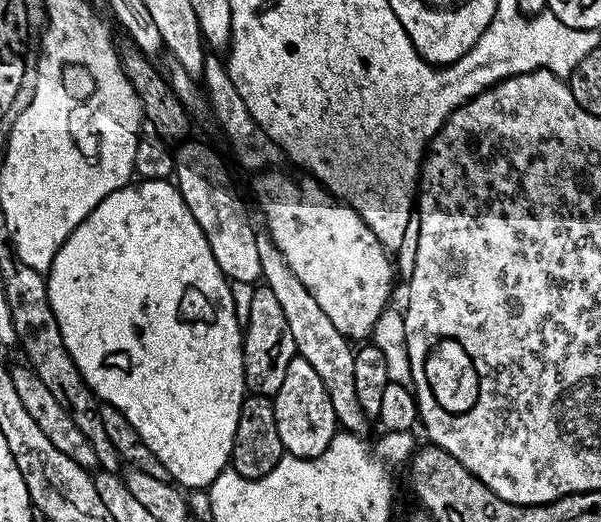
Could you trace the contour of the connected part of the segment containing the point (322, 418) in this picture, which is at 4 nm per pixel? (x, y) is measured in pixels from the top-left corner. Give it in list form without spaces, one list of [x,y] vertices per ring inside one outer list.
[[[299,356],[292,358],[286,367],[286,376],[282,380],[282,388],[272,398],[274,404],[274,420],[278,424],[278,437],[282,439],[285,451],[294,458],[318,458],[330,444],[330,440],[338,433],[338,423],[334,404],[330,404],[330,396],[326,396],[318,372],[306,364]]]

